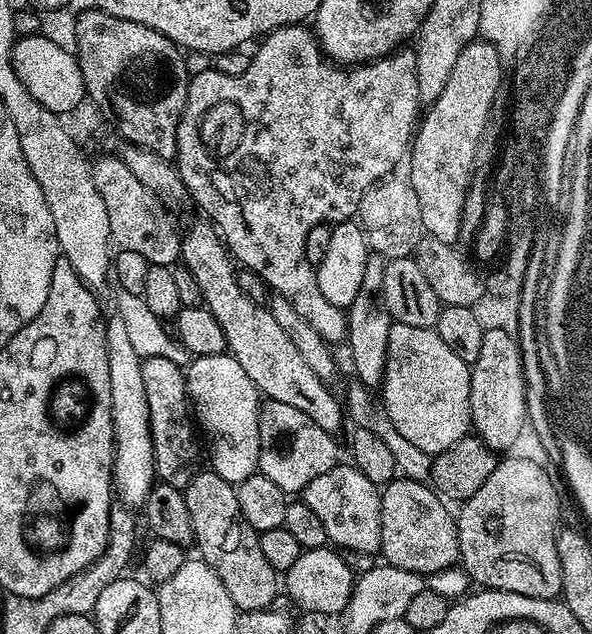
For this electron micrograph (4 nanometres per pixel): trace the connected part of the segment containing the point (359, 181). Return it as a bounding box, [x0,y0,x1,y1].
[175,25,422,345]

